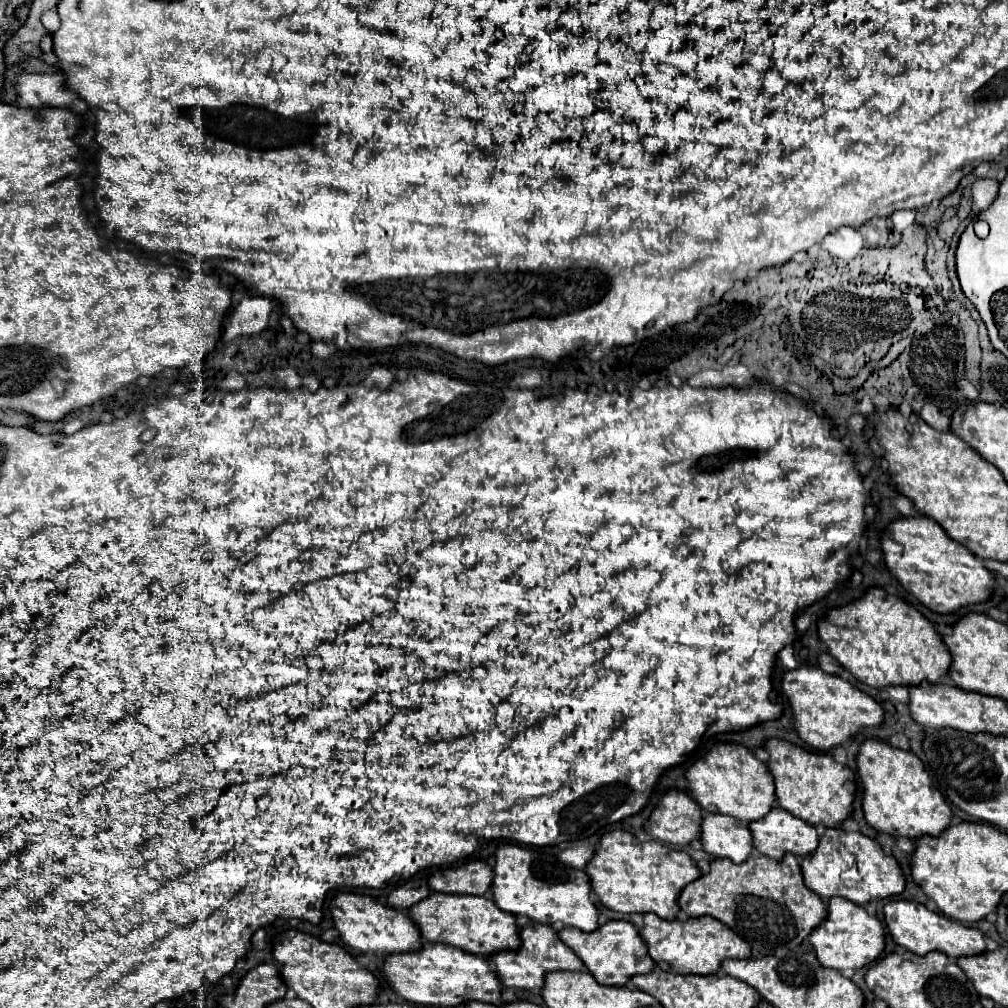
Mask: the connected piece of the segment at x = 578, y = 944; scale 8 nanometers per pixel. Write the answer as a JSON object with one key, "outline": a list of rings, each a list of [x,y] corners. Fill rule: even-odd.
{"outline":[[[611,920],[593,932],[581,932],[579,928],[563,928],[557,934],[583,960],[583,964],[599,984],[625,986],[631,976],[645,974],[653,968],[653,960],[647,954],[647,948],[643,946],[637,928],[631,922]]]}

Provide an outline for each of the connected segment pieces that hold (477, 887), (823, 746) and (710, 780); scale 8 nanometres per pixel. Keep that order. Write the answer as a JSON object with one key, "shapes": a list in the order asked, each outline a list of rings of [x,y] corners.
{"shapes":[[[[471,860],[461,868],[447,868],[429,876],[429,886],[435,892],[447,894],[475,894],[481,896],[489,890],[493,870],[483,860]]],[[[817,666],[787,670],[781,680],[781,690],[789,698],[793,726],[799,738],[821,752],[829,752],[843,744],[853,734],[857,734],[861,726],[879,726],[883,720],[883,708],[871,696],[857,690],[837,674],[827,674]]],[[[717,742],[695,764],[685,770],[691,796],[705,812],[729,814],[743,822],[763,818],[775,804],[775,786],[767,766],[753,756],[753,752],[741,744]]]]}

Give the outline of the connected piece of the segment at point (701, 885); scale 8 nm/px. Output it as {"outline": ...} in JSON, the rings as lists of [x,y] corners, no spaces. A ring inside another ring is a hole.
{"outline":[[[751,854],[741,864],[729,858],[715,858],[707,874],[701,874],[699,880],[681,890],[677,904],[687,916],[713,916],[725,922],[725,926],[751,944],[753,956],[775,952],[781,946],[793,950],[827,916],[825,902],[803,884],[795,854],[785,854],[781,860]]]}

